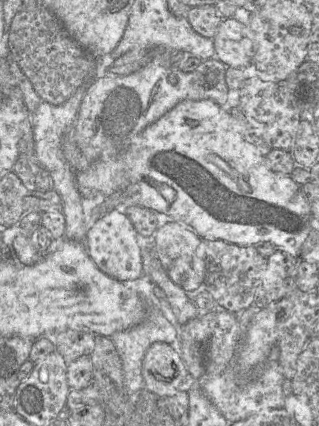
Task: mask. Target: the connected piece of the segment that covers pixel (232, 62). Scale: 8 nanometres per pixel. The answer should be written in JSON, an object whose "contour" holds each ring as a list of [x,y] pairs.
{"contour":[[[224,18],[212,38],[215,56],[228,67],[252,67],[254,44],[247,24]]]}

